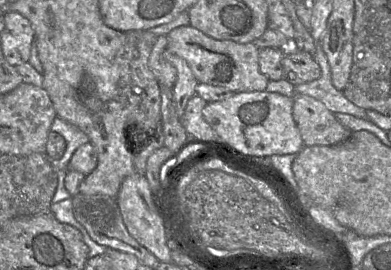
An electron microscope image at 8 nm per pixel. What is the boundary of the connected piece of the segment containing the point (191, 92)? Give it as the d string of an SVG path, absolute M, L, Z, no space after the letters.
M166 49L163 53L163 57L166 61L171 63L177 71L177 78L172 88L172 93L176 114L181 118L188 100L196 95L198 81L185 60Z

